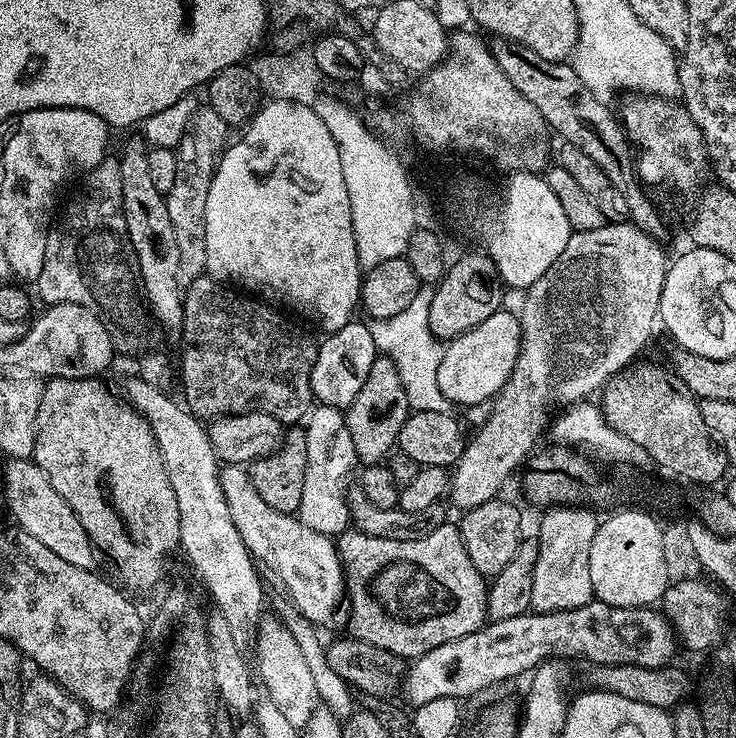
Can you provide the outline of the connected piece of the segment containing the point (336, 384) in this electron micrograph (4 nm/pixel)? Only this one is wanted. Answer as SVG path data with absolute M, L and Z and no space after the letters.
M353 322L342 326L342 330L327 333L319 341L316 350L316 361L314 362L314 370L312 371L312 394L320 404L328 404L331 408L339 408L346 410L354 402L354 398L358 398L358 392L362 390L362 382L366 382L366 378L370 378L370 366L374 366L378 355L374 346L374 338L372 337L372 329L366 323L359 324Z

